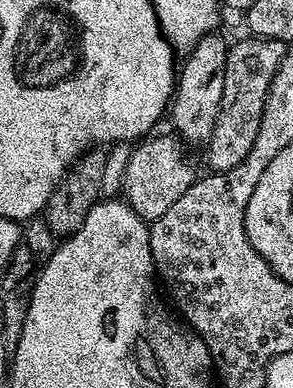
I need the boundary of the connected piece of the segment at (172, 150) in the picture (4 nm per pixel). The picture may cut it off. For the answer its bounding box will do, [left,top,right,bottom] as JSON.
[120,137,196,223]

